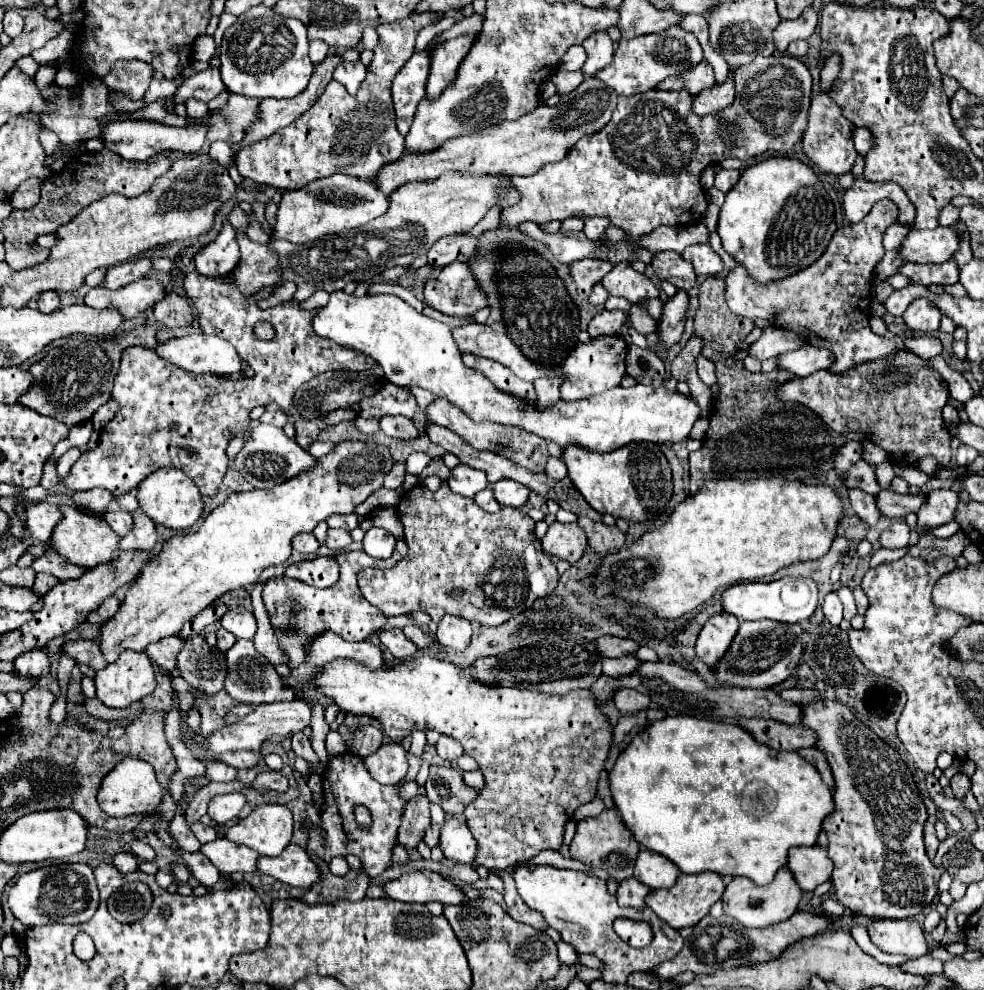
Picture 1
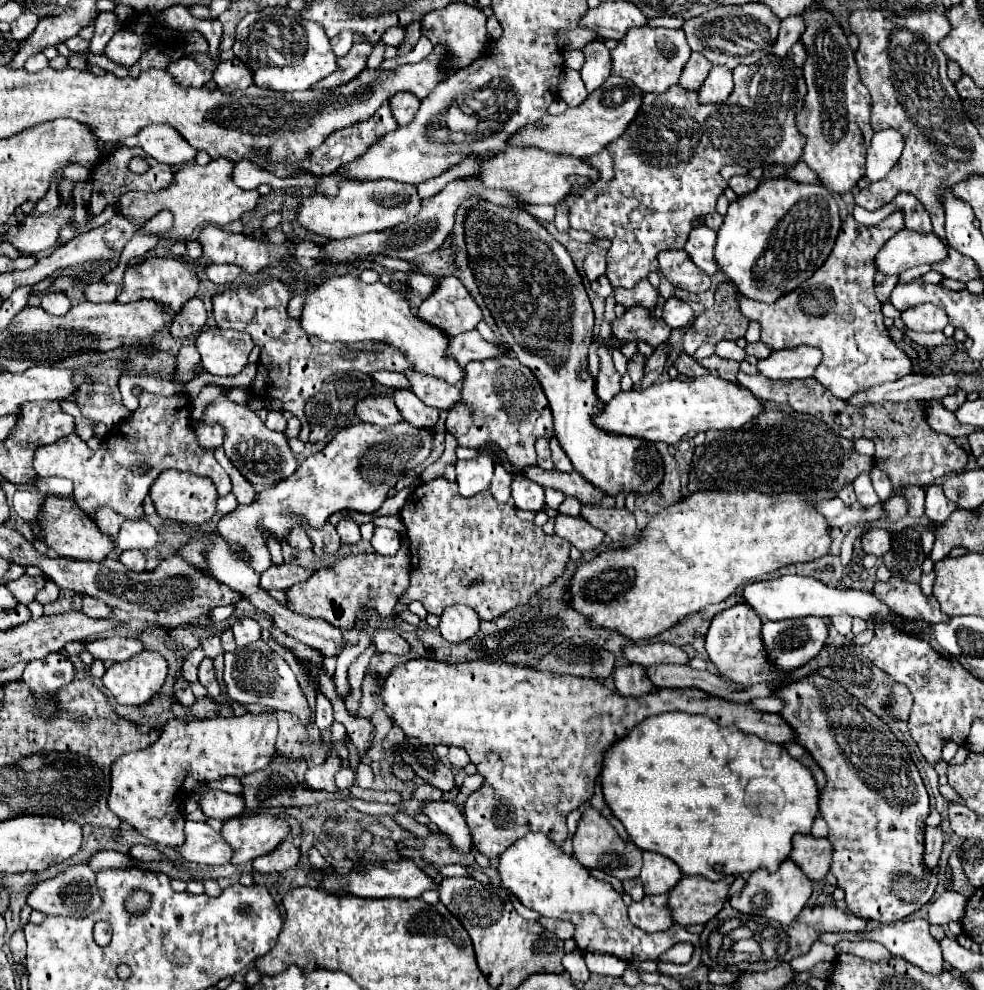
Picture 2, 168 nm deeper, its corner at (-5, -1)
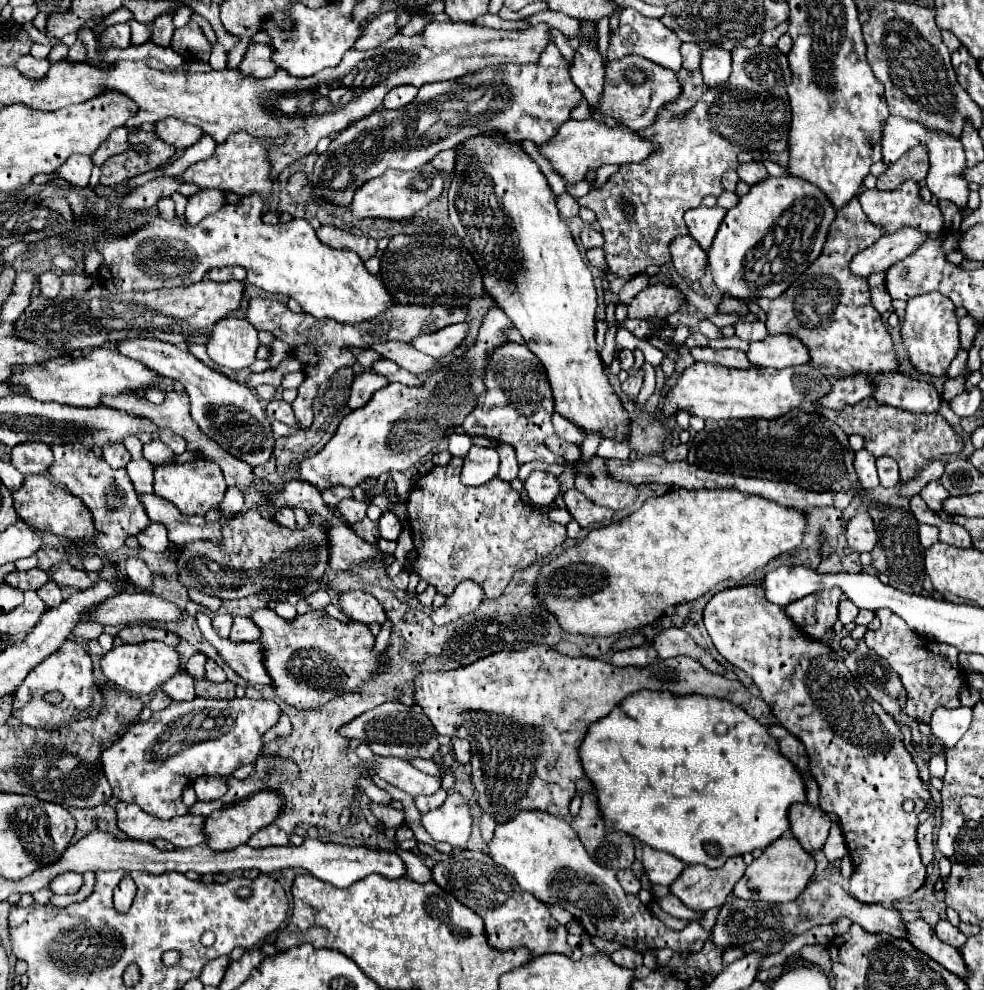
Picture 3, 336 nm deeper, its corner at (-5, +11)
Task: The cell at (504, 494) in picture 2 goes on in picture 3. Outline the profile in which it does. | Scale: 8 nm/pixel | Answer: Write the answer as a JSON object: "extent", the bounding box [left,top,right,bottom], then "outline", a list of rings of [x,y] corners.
{"extent":[497,443,519,481],"outline":[[[499,443],[497,447],[497,453],[501,457],[501,465],[499,465],[499,479],[503,481],[513,481],[517,479],[517,471],[519,471],[519,463],[515,459],[515,451],[511,445],[505,445],[505,443]]]}

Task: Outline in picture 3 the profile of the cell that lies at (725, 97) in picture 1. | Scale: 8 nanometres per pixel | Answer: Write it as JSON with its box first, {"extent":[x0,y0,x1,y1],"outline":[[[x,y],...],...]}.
{"extent":[701,49,731,85],"outline":[[[707,49],[701,59],[701,73],[705,85],[721,85],[731,75],[731,53],[725,49]]]}

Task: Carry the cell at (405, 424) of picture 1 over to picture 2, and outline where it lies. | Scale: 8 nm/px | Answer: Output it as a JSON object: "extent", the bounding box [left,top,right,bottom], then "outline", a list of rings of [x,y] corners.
{"extent":[355,395,403,427],"outline":[[[367,395],[365,399],[357,401],[355,415],[361,421],[369,421],[375,425],[385,425],[385,427],[403,419],[389,395]]]}

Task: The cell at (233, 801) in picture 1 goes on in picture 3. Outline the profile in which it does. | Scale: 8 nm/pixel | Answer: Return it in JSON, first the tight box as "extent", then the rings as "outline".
{"extent":[193,777,227,801],"outline":[[[199,777],[193,783],[193,789],[201,801],[213,801],[213,799],[223,799],[227,793],[227,779],[225,777]]]}

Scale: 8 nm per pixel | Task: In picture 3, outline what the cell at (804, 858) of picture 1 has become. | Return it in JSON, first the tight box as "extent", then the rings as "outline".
{"extent":[789,805,831,853],"outline":[[[791,805],[789,809],[789,823],[793,837],[801,843],[801,847],[811,853],[825,845],[831,829],[831,821],[825,811],[805,805]]]}

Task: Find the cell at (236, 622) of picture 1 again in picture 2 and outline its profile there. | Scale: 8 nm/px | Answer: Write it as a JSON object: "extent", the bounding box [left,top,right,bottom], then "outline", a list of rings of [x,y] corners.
{"extent":[231,617,261,647],"outline":[[[243,617],[237,623],[233,623],[231,631],[235,635],[237,647],[249,645],[249,643],[255,643],[255,641],[261,639],[261,627],[259,627],[259,623],[255,619],[249,619],[249,617]]]}

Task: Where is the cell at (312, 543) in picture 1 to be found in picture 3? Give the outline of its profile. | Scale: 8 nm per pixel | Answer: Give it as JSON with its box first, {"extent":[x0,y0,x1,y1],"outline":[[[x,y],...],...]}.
{"extent":[275,509,297,529],"outline":[[[281,509],[281,511],[275,515],[275,519],[277,519],[281,525],[289,527],[289,529],[295,529],[295,527],[297,527],[297,523],[295,523],[295,513],[293,513],[291,509]]]}

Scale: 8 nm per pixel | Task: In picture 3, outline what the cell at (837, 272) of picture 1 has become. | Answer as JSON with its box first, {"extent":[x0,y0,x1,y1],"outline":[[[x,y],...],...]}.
{"extent":[753,197,899,379],"outline":[[[853,197],[837,211],[823,253],[811,263],[811,267],[785,293],[781,293],[781,297],[757,297],[757,301],[753,301],[767,315],[765,327],[769,335],[789,333],[799,337],[811,353],[811,365],[819,373],[825,373],[825,377],[839,379],[869,371],[885,373],[897,371],[899,367],[893,339],[881,321],[881,313],[871,303],[867,279],[853,275],[849,269],[851,259],[873,245],[881,235],[881,229],[865,217],[857,197]]]}

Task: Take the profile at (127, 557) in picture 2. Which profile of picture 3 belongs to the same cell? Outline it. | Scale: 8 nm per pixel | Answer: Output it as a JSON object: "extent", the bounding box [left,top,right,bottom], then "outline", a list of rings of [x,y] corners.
{"extent":[125,557,151,589],"outline":[[[127,557],[125,573],[137,589],[151,589],[151,571],[141,557]]]}

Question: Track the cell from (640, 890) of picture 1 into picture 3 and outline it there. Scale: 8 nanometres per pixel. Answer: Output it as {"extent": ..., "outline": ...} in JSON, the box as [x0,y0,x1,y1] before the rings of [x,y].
{"extent":[653,895,703,921],"outline":[[[665,895],[665,897],[655,897],[653,899],[665,913],[673,915],[673,917],[679,917],[679,919],[689,919],[689,921],[697,921],[703,913],[695,913],[691,909],[687,909],[679,897],[675,895]]]}

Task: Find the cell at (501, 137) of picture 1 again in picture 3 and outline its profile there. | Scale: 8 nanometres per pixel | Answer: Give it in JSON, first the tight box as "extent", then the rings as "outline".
{"extent":[589,55,679,129],"outline":[[[629,55],[621,61],[609,61],[607,63],[607,75],[605,75],[605,89],[599,97],[599,103],[591,107],[589,119],[593,121],[605,121],[607,117],[615,119],[619,125],[625,125],[629,129],[645,129],[655,121],[655,115],[659,107],[673,101],[679,95],[679,83],[677,75],[669,69],[663,69],[643,57]]]}

